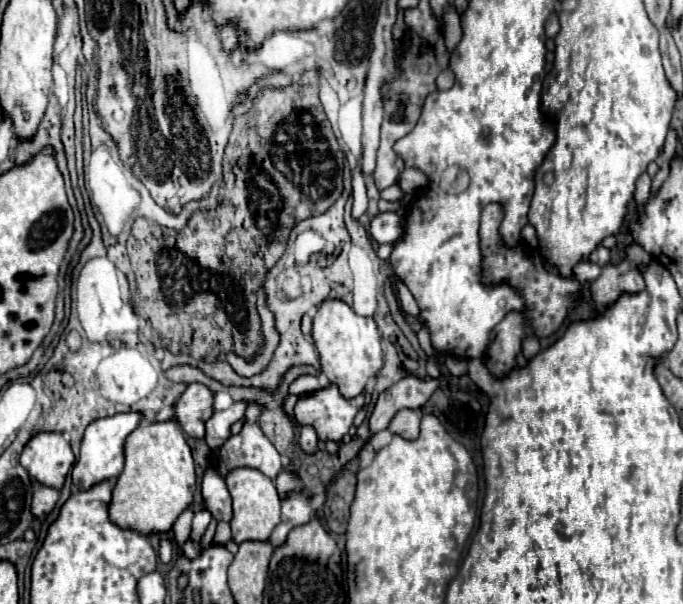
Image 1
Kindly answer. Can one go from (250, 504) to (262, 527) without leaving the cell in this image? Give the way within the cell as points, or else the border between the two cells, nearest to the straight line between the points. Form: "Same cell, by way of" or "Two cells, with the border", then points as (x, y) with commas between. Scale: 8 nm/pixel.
Same cell, by way of (257, 516)

